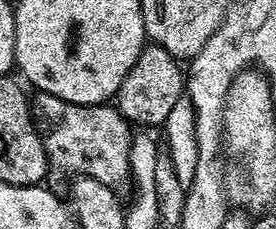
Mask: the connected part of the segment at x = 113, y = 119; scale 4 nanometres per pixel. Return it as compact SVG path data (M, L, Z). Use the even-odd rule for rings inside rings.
M36 95L30 101L31 118L47 151L52 169L75 172L76 177L92 176L97 182L116 190L130 177L130 146L132 125L119 113L118 107L105 104L70 104L61 98Z

